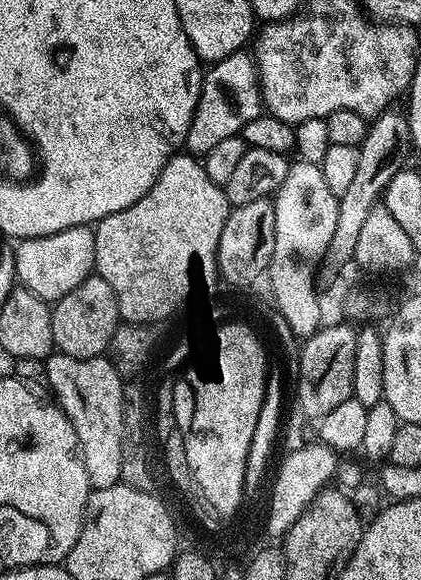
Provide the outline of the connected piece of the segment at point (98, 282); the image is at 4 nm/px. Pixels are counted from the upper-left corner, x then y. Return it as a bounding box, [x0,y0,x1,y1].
[51,274,121,358]

